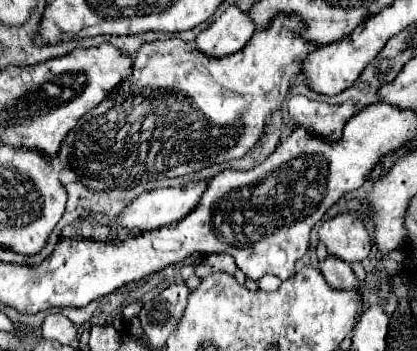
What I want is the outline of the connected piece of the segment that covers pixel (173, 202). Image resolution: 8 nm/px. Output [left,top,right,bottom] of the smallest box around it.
[119,182,205,230]

